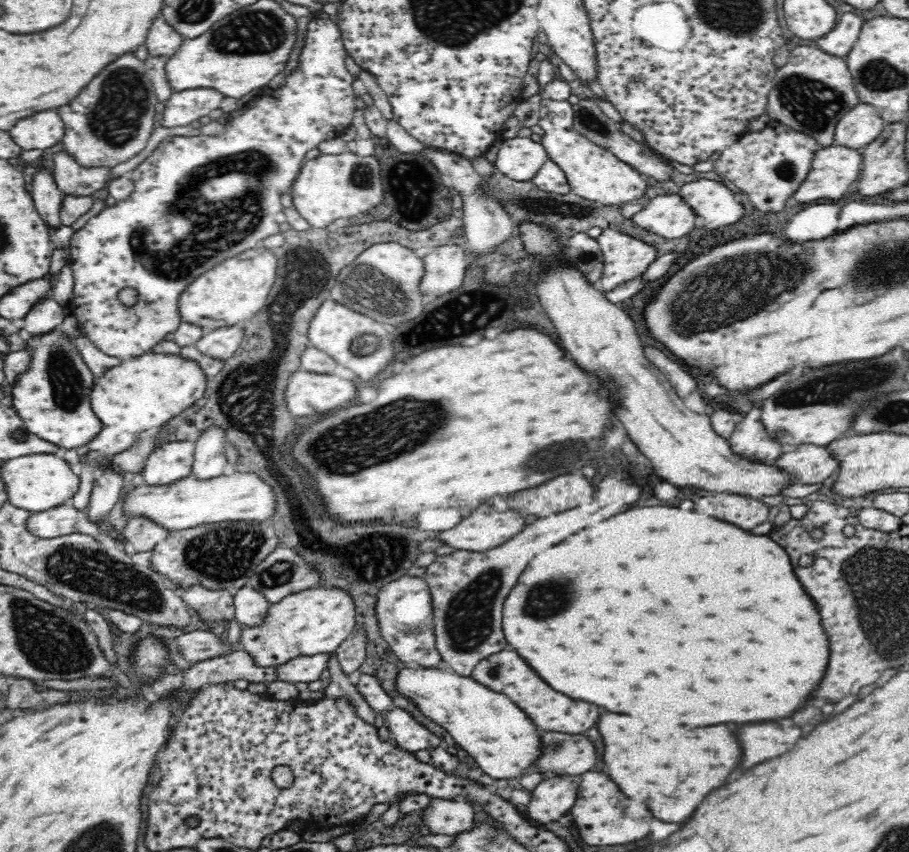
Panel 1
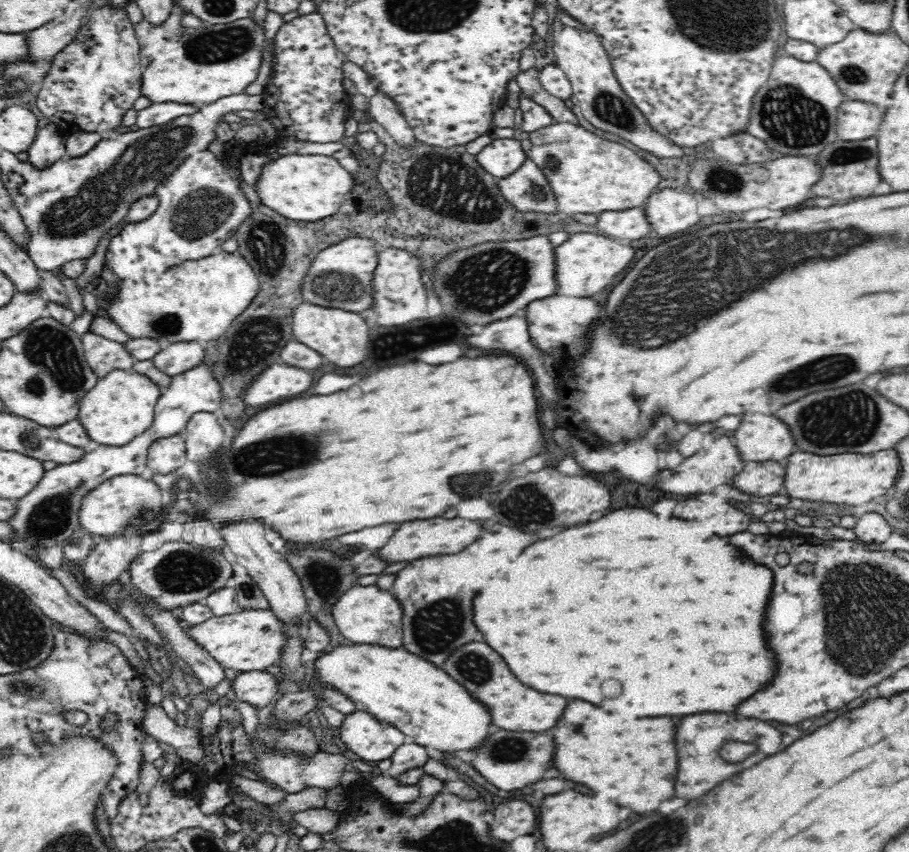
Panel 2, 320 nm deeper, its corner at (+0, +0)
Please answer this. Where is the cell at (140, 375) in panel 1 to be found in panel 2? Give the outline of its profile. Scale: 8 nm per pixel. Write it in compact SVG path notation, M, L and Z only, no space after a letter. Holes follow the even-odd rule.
M122 369L111 370L81 398L77 418L93 446L121 447L150 428L161 393L158 385L142 374Z

